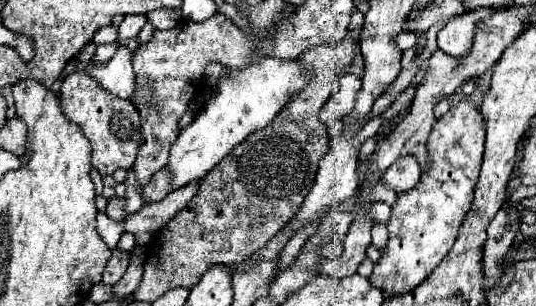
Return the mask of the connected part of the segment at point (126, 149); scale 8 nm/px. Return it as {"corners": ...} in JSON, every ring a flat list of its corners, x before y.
{"corners":[[73,72,63,80,59,90,59,100,65,118,75,122,91,142,91,164,93,168,99,170,101,176,113,174,117,168,129,170,133,166,137,148,141,144,141,128,139,128,137,110,129,100,121,100,105,92,85,72]]}

